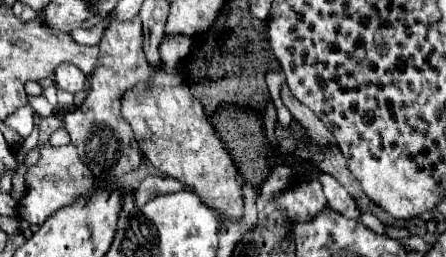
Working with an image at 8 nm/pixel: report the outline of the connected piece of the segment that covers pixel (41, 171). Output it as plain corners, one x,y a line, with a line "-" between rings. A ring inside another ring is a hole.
46,143
40,151
40,161
26,171
26,193
22,197
22,205
28,201
28,209
18,209
18,215
26,219
30,225
42,225
58,209
72,205
78,197
90,195
94,187
96,179
94,175
90,175
90,171
78,157
74,145
52,147
50,143

